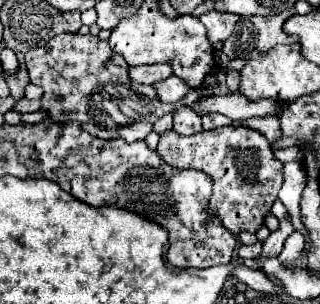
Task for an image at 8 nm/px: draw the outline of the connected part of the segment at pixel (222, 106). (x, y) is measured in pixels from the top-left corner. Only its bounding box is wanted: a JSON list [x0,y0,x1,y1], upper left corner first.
[190,92,280,122]

